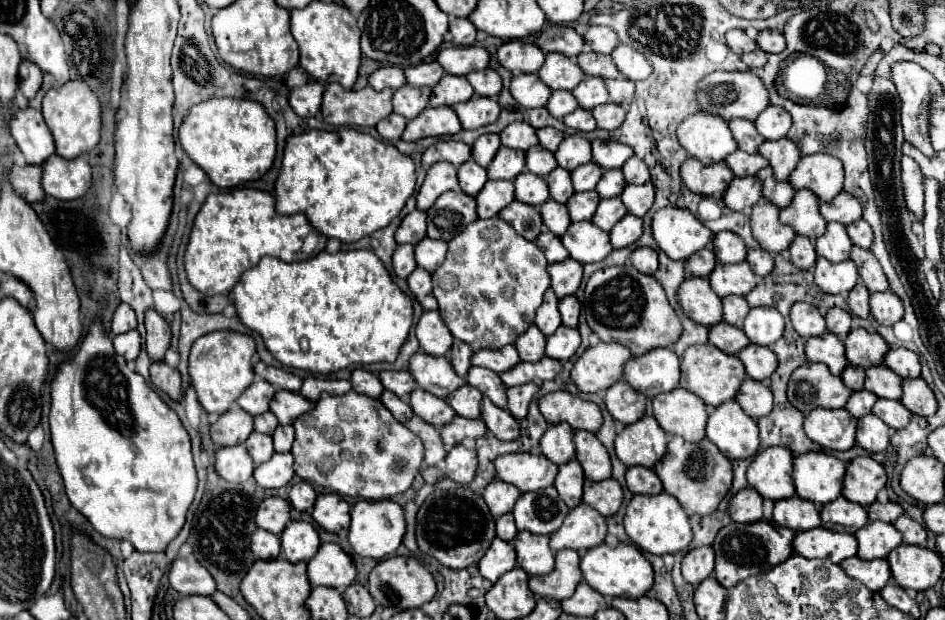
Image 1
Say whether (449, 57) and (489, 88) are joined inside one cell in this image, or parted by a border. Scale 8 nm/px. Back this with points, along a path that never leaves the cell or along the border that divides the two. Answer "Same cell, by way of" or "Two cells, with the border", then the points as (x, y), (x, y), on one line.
Two cells, with the border (466, 77), (466, 74), (469, 74), (470, 72), (485, 70), (489, 67)

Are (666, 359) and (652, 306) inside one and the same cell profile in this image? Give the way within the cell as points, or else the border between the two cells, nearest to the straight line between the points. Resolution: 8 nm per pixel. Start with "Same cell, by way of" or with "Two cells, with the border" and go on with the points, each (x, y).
Two cells, with the border (633, 357), (638, 357), (639, 355), (646, 354), (647, 351), (653, 350), (654, 348), (672, 348)

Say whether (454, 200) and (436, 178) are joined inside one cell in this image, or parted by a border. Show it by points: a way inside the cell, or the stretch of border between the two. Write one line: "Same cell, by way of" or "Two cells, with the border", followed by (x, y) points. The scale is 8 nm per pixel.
Two cells, with the border (425, 211), (444, 192), (459, 189)

